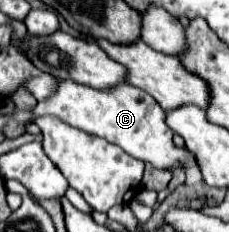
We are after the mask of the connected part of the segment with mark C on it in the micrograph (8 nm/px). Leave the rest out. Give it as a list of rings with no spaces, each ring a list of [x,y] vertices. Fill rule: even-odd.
[[[61,80],[55,92],[37,104],[35,116],[43,114],[61,116],[63,122],[93,136],[101,136],[111,144],[121,146],[129,156],[151,162],[155,168],[173,168],[175,162],[189,162],[195,166],[195,158],[173,144],[173,132],[167,128],[165,112],[159,108],[155,98],[125,82],[113,88],[95,90],[89,86],[79,86],[73,80]]]

